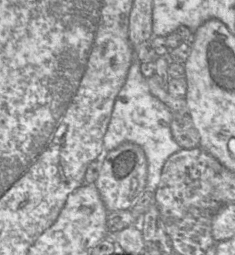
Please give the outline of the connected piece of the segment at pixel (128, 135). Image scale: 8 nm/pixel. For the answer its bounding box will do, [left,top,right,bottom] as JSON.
[103,58,181,192]

